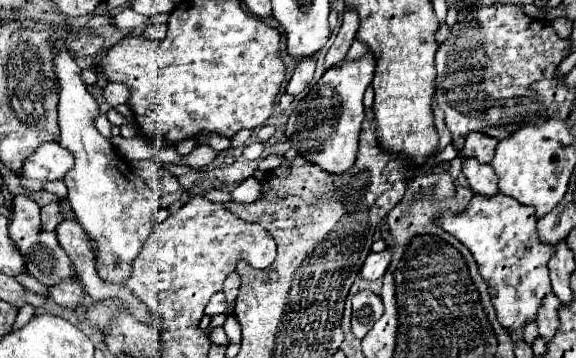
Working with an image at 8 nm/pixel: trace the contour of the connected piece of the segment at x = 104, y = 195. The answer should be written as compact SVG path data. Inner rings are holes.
M52 47L52 65L58 81L58 123L60 123L60 145L66 147L76 163L64 175L68 187L68 201L84 227L88 237L98 247L98 275L108 283L122 283L130 275L130 265L144 247L152 233L152 215L161 208L162 193L152 191L148 183L134 173L134 167L118 155L110 139L102 137L94 127L94 119L100 115L96 99L90 95L82 81L82 69L74 57L60 47Z

